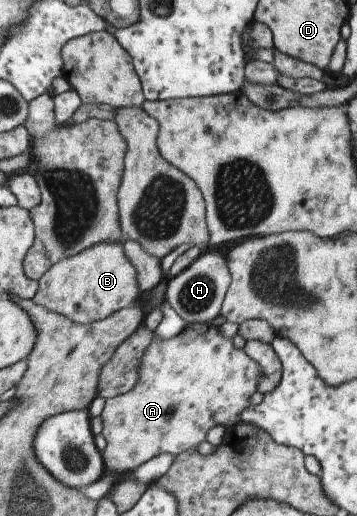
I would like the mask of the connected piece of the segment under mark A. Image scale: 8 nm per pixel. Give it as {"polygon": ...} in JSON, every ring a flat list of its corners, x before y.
{"polygon":[[188,323,184,330,181,330,176,336,169,339,160,338,155,334,151,338,150,344,144,349,143,355,139,362,139,371,136,384,124,394,115,396,111,399,106,399,104,408,101,413,103,422,102,436,106,439,107,445,102,452,102,458,105,464,105,470,108,473,128,474,135,468,148,462,151,458,158,455,168,453,173,457,182,454,183,452,196,451,201,442,204,442,208,431,215,426,223,426,226,430,234,427,241,422,240,413,245,411,251,405,251,396,257,391,257,386,261,378,261,368,256,361,250,358,244,349,235,348,232,339,226,338,219,327,215,327,211,323]]}

